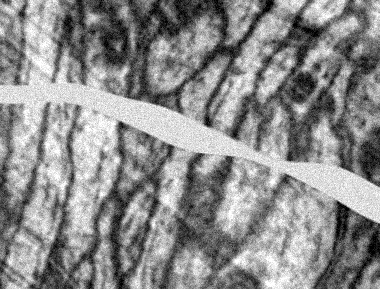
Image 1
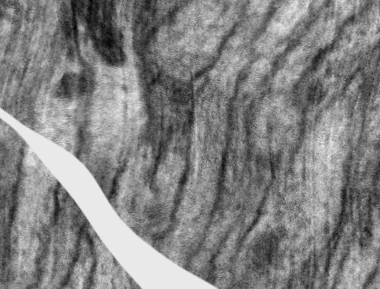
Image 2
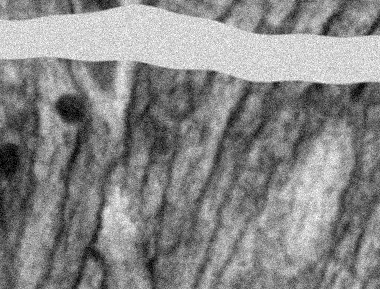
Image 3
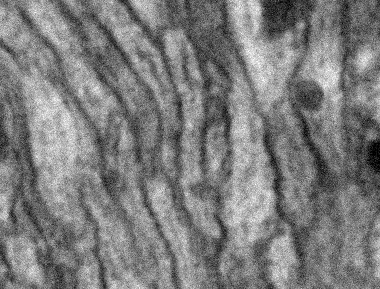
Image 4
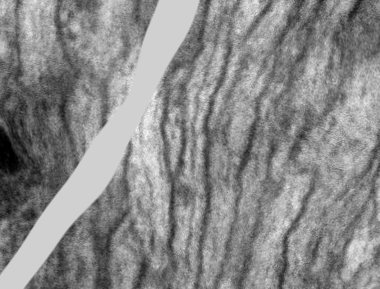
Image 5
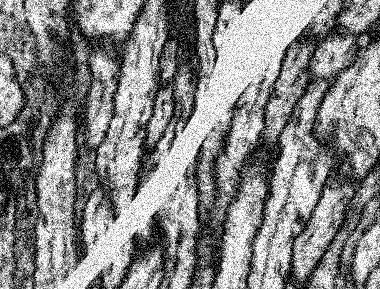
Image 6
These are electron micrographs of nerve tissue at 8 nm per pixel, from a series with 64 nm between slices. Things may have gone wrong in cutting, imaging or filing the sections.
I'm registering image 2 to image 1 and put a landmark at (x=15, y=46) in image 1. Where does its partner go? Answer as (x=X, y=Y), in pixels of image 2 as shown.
(x=15, y=50)

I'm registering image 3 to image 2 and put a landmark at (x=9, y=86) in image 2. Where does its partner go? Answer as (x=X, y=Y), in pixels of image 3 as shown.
(x=12, y=99)

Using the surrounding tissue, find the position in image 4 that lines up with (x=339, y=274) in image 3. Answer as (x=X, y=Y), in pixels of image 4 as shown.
(x=32, y=251)

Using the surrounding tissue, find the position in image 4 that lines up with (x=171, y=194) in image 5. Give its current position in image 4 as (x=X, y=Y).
(x=218, y=192)

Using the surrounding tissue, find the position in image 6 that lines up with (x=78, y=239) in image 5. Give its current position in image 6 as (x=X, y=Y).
(x=50, y=230)

